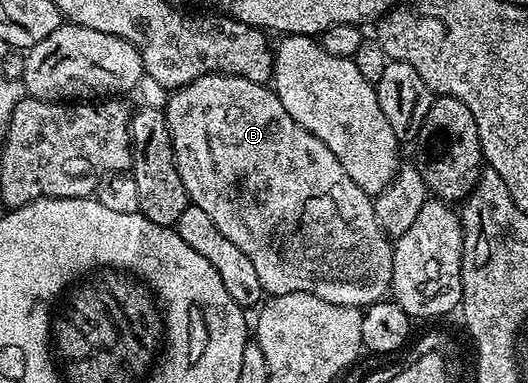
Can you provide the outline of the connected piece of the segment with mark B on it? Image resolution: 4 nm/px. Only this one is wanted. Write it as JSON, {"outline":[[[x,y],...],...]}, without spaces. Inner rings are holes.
{"outline":[[[204,74],[191,84],[178,86],[168,97],[169,103],[164,103],[163,106],[165,119],[171,132],[175,164],[179,168],[179,176],[183,180],[183,188],[189,194],[190,203],[203,208],[203,212],[207,212],[207,216],[215,220],[215,228],[219,228],[219,232],[223,232],[223,236],[227,236],[231,244],[236,244],[251,259],[251,264],[259,275],[259,284],[266,295],[307,292],[331,304],[364,308],[372,302],[382,301],[390,293],[393,285],[393,242],[377,222],[373,198],[363,192],[363,188],[359,188],[359,184],[355,184],[351,176],[347,176],[347,168],[339,164],[335,152],[331,152],[331,148],[327,148],[323,140],[307,132],[299,123],[291,120],[291,116],[287,116],[287,108],[283,108],[276,93],[268,85],[234,74]]]}

